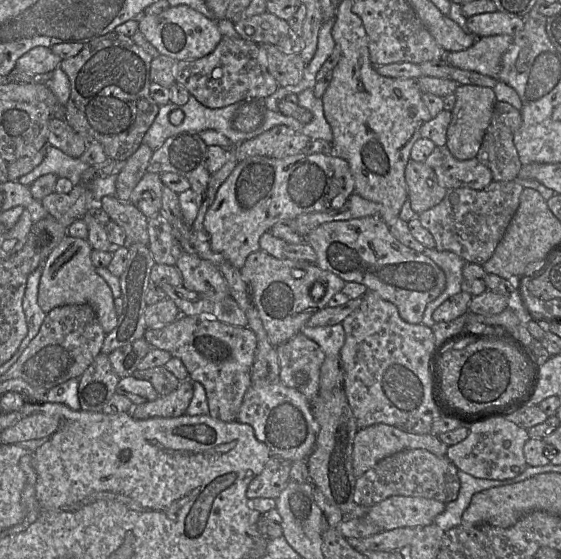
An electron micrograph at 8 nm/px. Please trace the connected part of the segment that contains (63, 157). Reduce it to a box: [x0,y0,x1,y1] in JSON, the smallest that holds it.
[18,144,91,186]

